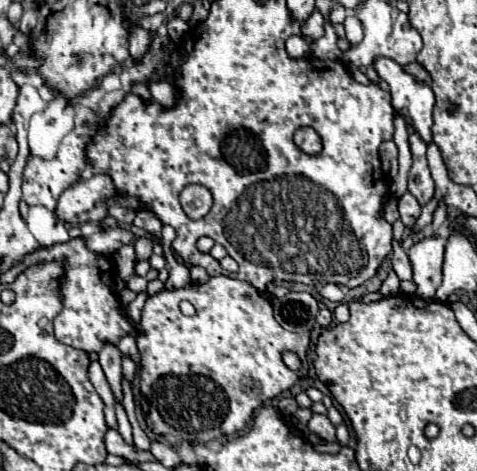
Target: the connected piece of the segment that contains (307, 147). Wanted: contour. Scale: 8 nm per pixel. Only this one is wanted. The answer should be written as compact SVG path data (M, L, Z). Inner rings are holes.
M299 127L293 135L293 141L299 147L299 151L303 151L307 155L319 155L323 149L321 137L313 127Z

